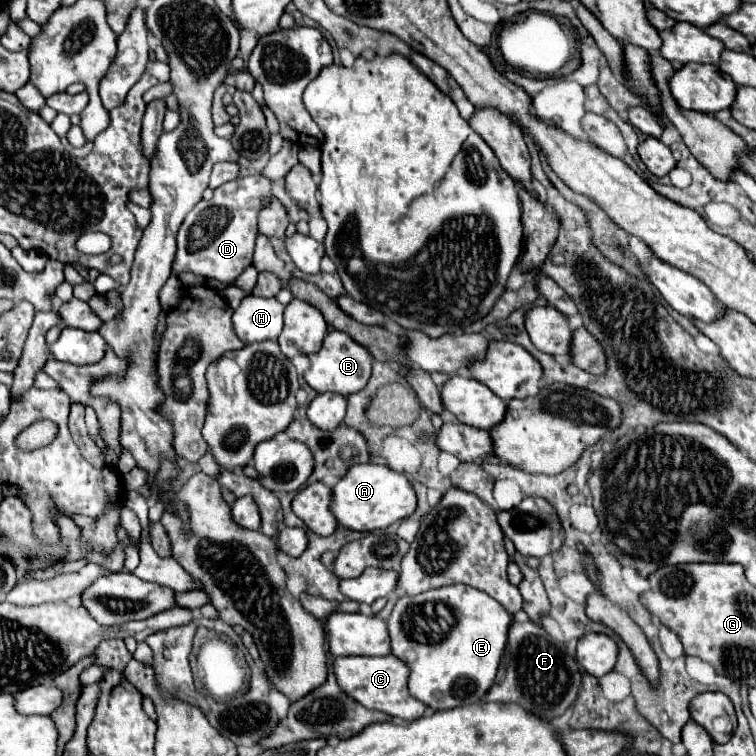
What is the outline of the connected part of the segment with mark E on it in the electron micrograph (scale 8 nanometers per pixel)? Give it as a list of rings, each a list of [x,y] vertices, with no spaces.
[[[464,584],[444,586],[422,592],[418,596],[400,598],[388,620],[388,632],[392,640],[392,654],[404,660],[412,670],[408,680],[410,694],[422,700],[432,710],[448,710],[454,706],[478,704],[480,700],[484,700],[496,678],[502,652],[508,640],[508,628],[512,622],[514,616],[506,608],[502,608],[502,604],[498,604],[486,592]]]

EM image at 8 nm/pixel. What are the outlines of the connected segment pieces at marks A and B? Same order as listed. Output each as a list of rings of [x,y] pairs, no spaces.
[[[374,462],[354,464],[354,468],[350,468],[348,474],[332,488],[332,492],[334,498],[330,508],[338,518],[338,522],[350,530],[360,530],[360,532],[384,530],[396,520],[408,518],[416,510],[418,502],[412,482],[406,476]]]
[[[332,330],[326,338],[324,338],[324,346],[320,348],[318,354],[310,356],[312,366],[310,370],[304,374],[304,380],[316,390],[316,392],[338,392],[344,396],[350,396],[358,390],[362,390],[370,378],[372,372],[372,354],[366,346],[358,344],[356,340],[352,340],[348,334]]]

